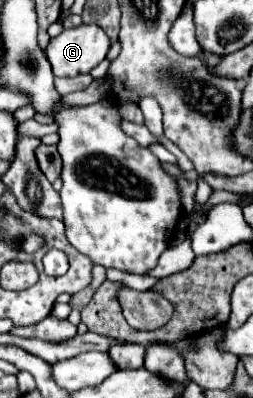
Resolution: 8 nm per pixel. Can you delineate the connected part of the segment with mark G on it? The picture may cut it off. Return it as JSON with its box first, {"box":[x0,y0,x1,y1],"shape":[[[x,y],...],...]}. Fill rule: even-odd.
{"box":[46,25,110,77],"shape":[[[98,25],[64,29],[46,47],[48,61],[56,77],[76,77],[90,73],[108,53],[110,39]]]}

